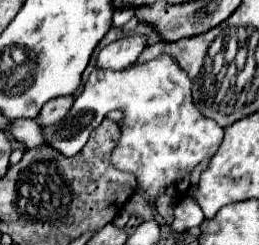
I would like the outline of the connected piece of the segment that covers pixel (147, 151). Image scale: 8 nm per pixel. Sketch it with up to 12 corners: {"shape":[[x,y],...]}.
{"shape":[[173,57],[95,69],[45,143],[123,113],[111,163],[151,199],[185,195],[223,127]]}

